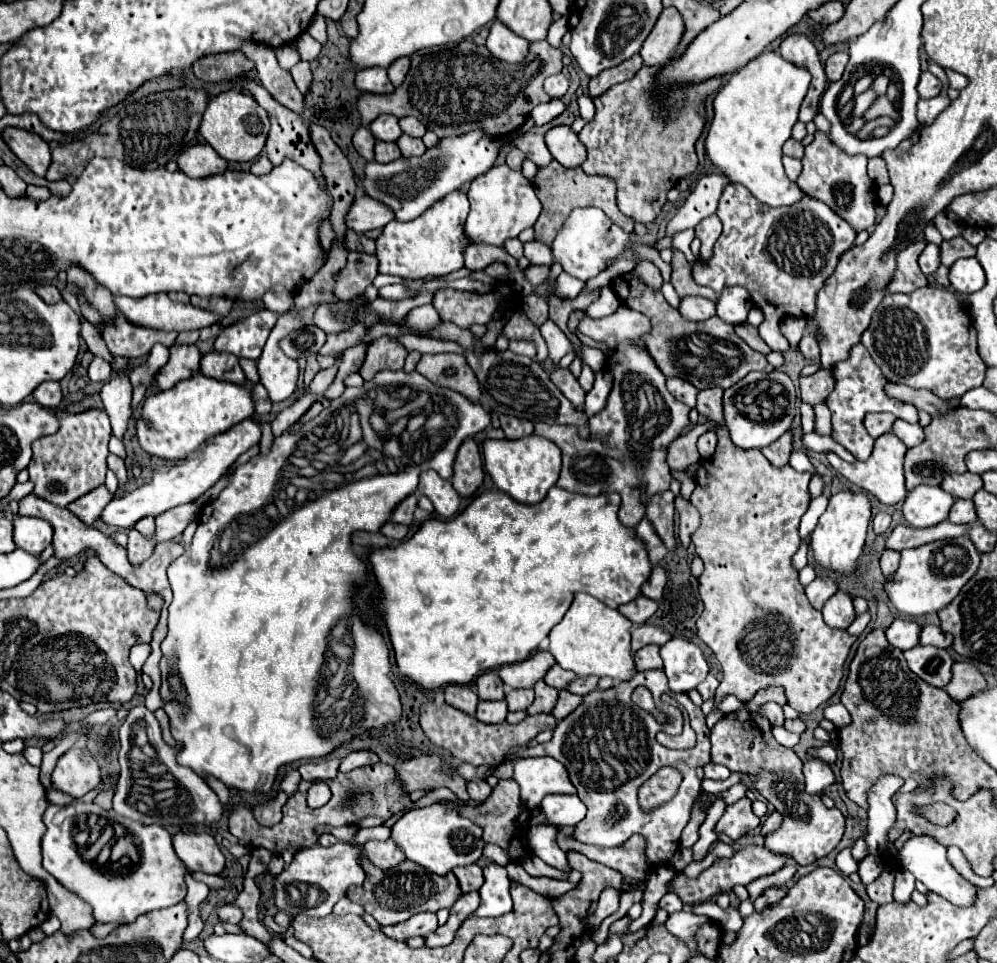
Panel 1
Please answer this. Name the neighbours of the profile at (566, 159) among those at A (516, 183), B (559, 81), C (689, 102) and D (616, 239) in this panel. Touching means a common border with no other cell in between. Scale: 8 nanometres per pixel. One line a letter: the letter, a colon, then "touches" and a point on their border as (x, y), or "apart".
A: apart
B: apart
C: touches (584, 146)
D: apart

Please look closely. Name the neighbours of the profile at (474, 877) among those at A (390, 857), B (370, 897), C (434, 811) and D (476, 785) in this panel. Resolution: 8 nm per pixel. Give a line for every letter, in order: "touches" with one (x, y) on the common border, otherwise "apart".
A: apart
B: touches (458, 882)
C: touches (464, 866)
D: apart

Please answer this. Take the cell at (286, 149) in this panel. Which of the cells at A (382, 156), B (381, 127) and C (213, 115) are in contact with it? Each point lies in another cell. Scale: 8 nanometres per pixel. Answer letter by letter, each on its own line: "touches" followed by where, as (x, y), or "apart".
A: apart
B: apart
C: touches (262, 108)

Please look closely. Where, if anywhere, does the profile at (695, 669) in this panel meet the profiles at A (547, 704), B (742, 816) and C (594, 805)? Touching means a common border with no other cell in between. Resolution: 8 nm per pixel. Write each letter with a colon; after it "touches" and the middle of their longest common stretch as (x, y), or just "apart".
A: apart
B: apart
C: touches (667, 680)

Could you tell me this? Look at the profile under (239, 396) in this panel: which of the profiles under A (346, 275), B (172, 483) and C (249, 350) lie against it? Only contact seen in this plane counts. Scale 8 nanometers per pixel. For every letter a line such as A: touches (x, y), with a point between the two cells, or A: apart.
A: apart
B: touches (208, 439)
C: apart

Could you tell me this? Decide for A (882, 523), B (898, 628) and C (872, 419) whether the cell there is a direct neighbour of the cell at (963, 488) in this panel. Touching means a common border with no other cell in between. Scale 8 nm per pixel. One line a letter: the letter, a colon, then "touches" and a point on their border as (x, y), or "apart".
A: apart
B: apart
C: apart

